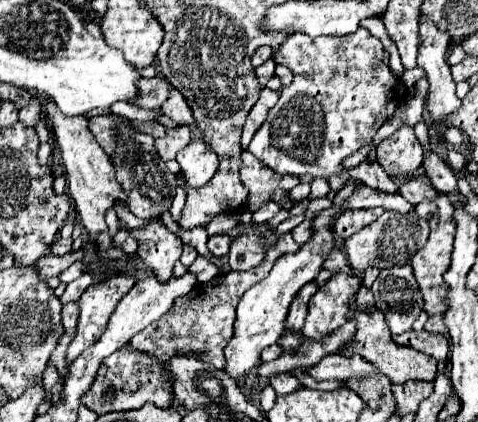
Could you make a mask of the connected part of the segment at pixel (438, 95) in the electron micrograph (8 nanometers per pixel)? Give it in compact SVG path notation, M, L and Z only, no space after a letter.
M432 20L420 24L420 52L418 66L426 72L430 82L428 90L428 110L434 120L444 118L446 114L460 108L460 98L454 92L454 80L446 54L450 50L450 34L440 32Z

